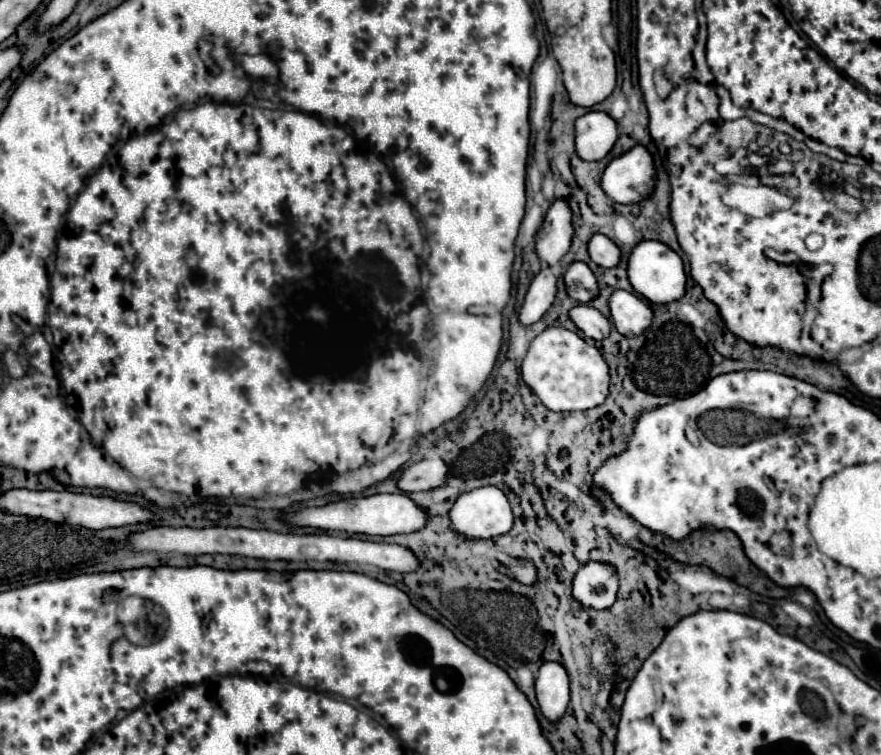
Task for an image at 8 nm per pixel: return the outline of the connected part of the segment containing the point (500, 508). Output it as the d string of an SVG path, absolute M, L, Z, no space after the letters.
M479 487L473 489L469 493L463 493L453 509L449 511L451 517L451 527L459 533L463 533L469 539L489 539L489 537L497 537L497 535L505 535L511 531L513 527L513 513L511 513L511 505L507 495L499 489L499 487Z

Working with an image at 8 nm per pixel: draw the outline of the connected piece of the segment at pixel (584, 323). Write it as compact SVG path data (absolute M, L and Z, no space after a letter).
M579 305L575 309L571 309L571 319L573 323L591 339L595 341L603 341L609 337L611 333L611 321L607 317L603 317L597 309L589 307L589 305Z

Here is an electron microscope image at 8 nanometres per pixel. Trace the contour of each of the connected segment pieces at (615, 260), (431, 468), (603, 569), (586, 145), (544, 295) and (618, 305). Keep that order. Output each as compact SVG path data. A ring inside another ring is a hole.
M593 235L589 241L589 255L601 267L617 267L621 263L621 249L605 235Z
M435 457L435 459L423 459L405 469L399 479L399 489L407 493L429 491L435 487L443 487L443 483L447 483L447 463Z
M587 561L579 567L573 579L573 597L593 609L607 609L615 603L619 579L609 563Z
M589 111L575 121L575 149L585 161L601 161L617 143L619 127L603 111Z
M541 267L539 275L533 279L527 291L523 309L519 313L521 325L531 325L539 321L555 301L555 291L557 291L557 275L551 271L551 267Z
M617 289L611 295L611 317L617 331L625 337L639 337L651 329L653 311L635 293Z

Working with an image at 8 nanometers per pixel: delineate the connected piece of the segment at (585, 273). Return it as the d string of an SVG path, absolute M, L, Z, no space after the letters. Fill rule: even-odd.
M579 261L569 265L565 273L565 287L571 299L579 303L589 303L591 299L595 299L595 295L599 295L599 285L593 271L589 269L589 265Z

